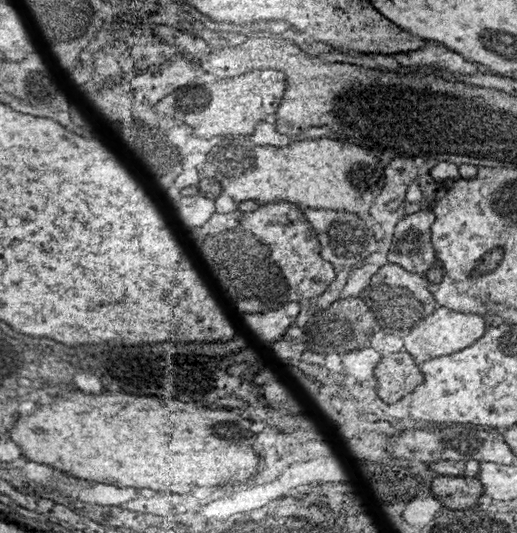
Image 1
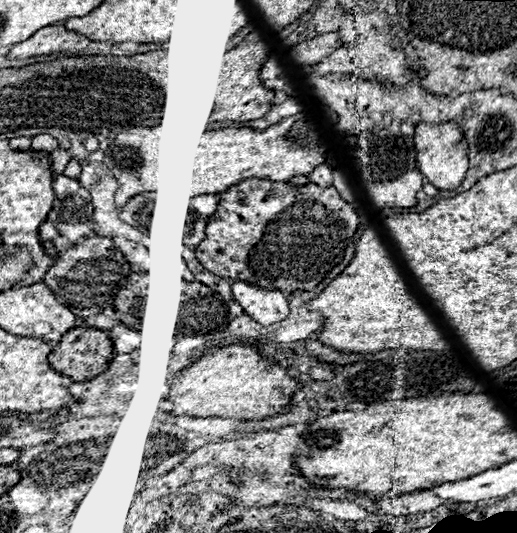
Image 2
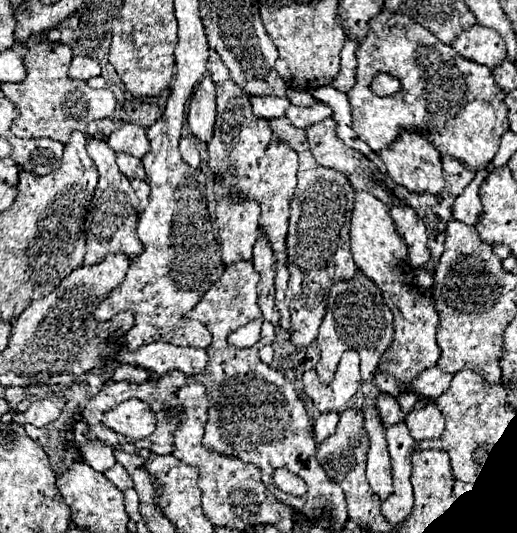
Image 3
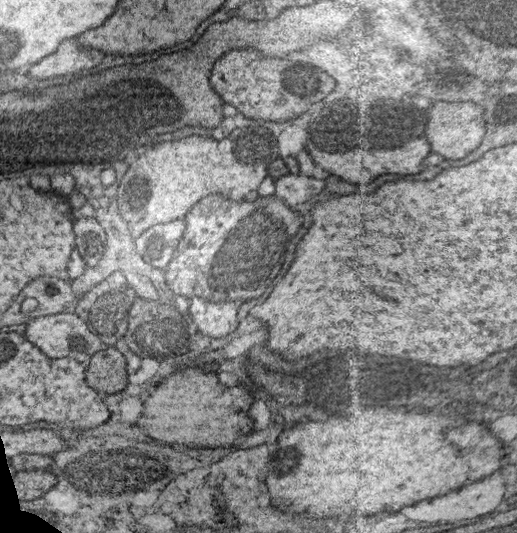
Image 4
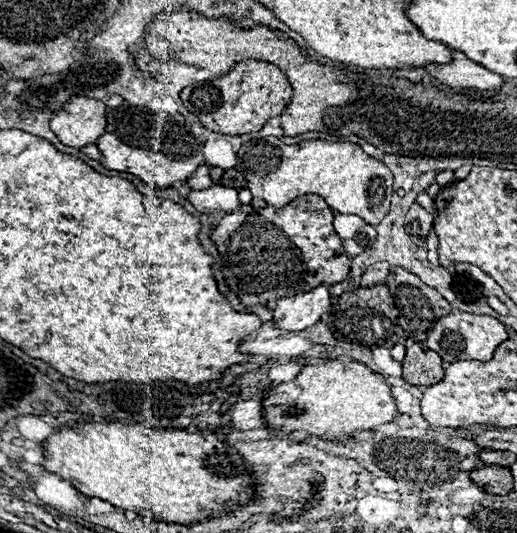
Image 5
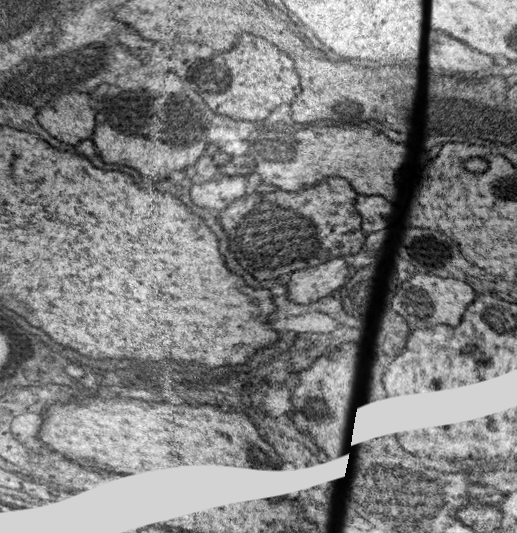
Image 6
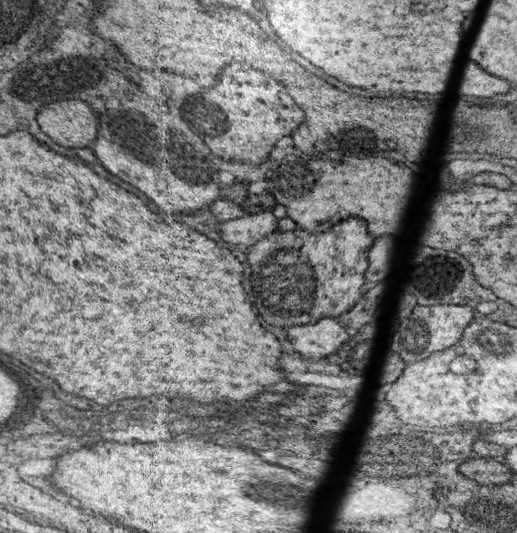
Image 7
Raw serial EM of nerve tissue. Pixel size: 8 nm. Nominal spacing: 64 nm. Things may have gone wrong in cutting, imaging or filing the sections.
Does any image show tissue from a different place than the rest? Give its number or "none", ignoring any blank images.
3

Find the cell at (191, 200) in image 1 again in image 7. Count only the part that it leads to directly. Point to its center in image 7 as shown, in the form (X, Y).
(246, 233)

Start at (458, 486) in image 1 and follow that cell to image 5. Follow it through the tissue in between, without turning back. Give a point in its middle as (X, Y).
(497, 480)

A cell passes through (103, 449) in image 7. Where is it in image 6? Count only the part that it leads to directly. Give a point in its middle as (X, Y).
(222, 459)

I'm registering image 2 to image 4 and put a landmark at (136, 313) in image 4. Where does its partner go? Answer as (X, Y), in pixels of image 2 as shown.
(133, 286)

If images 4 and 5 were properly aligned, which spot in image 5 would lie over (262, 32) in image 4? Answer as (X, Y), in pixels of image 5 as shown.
(244, 46)

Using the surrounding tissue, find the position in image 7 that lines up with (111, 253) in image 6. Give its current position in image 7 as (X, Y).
(126, 280)

